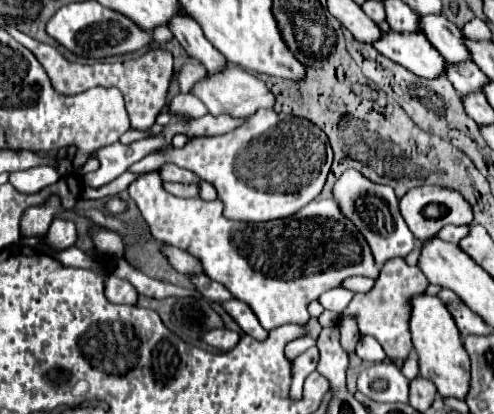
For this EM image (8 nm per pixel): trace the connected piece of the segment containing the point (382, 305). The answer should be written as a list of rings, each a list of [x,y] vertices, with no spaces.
[[[392,258],[380,270],[378,280],[366,294],[356,294],[342,316],[352,316],[358,322],[360,334],[372,336],[380,342],[390,360],[406,360],[412,350],[408,318],[410,318],[410,298],[422,294],[428,288],[428,280],[418,266],[408,266],[404,258]]]

